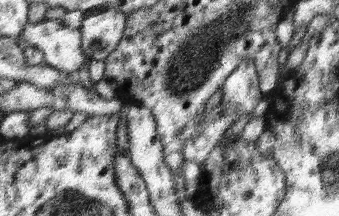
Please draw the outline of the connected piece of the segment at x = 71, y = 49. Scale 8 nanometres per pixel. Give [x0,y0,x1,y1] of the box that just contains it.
[19,19,87,74]

